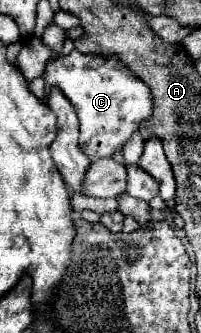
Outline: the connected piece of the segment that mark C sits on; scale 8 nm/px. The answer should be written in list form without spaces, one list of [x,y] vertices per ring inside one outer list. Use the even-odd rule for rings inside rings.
[[[73,49],[69,55],[47,63],[45,81],[47,91],[51,85],[59,85],[63,95],[75,107],[81,121],[79,147],[91,163],[111,159],[117,151],[121,151],[129,137],[139,129],[141,121],[147,121],[153,111],[151,89],[115,57],[85,55]]]

